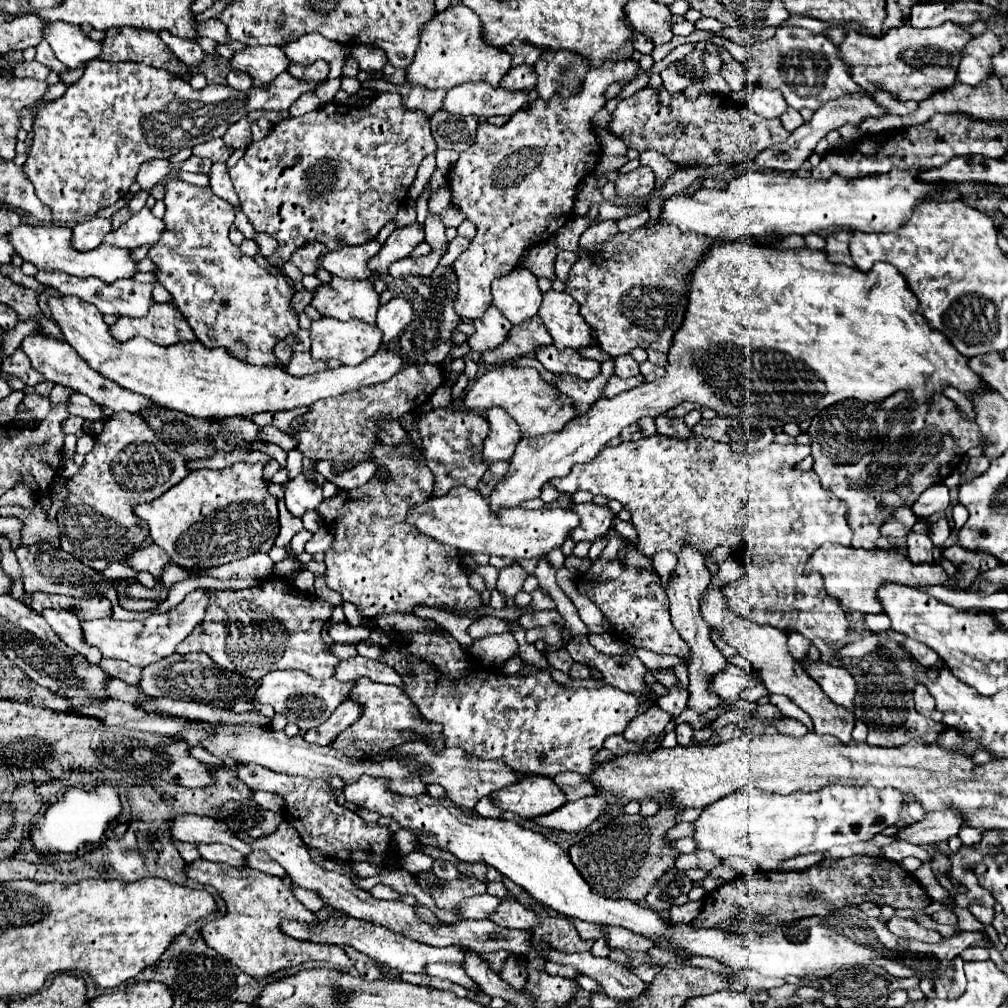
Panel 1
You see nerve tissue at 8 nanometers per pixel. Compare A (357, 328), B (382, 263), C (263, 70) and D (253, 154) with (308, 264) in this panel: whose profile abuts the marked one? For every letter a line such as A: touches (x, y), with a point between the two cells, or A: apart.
A: apart
B: apart
C: apart
D: touches (307, 243)

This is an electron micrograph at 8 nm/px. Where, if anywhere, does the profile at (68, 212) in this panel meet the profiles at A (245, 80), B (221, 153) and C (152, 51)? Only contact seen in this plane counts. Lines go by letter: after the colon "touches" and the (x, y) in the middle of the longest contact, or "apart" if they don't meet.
A: touches (238, 89)
B: touches (206, 141)
C: touches (143, 63)

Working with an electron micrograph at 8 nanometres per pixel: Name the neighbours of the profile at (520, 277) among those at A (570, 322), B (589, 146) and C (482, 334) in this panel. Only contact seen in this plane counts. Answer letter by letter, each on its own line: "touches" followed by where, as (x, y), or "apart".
A: touches (540, 304)
B: touches (495, 279)
C: touches (502, 314)

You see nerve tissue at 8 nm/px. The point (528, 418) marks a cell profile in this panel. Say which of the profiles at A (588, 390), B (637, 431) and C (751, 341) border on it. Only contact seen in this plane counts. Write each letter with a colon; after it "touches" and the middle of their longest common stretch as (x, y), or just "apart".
A: touches (568, 397)
B: apart
C: touches (550, 432)

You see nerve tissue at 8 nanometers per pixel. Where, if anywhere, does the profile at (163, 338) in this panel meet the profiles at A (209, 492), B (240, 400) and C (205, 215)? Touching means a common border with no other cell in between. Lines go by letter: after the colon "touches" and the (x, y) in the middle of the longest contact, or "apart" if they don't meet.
A: apart
B: touches (146, 339)
C: touches (185, 320)

